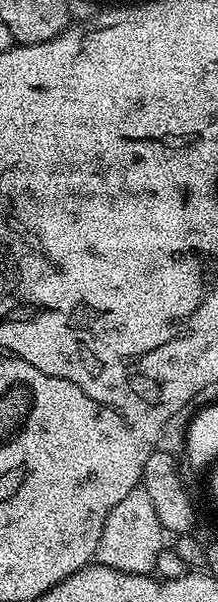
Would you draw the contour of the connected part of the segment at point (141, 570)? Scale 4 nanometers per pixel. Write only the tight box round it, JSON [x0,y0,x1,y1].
[95,487,165,575]

